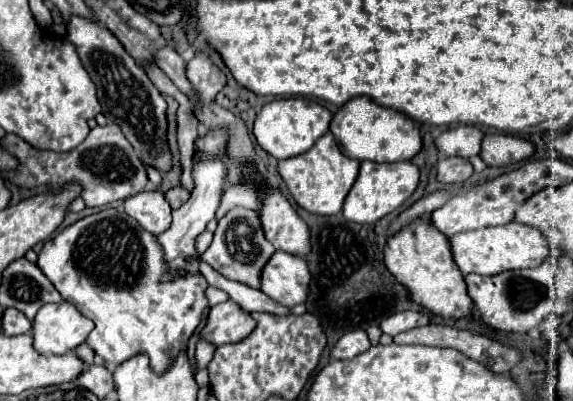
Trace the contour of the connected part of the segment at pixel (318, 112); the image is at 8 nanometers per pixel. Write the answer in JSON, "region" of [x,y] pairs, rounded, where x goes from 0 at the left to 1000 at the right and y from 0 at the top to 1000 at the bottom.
{"region":[[[501,242],[459,262],[459,272],[449,282],[442,332],[449,342],[449,357],[469,387],[483,397],[504,397],[532,382],[560,337],[567,337],[574,327],[574,307],[578,307],[578,282],[553,252],[536,242]]]}

